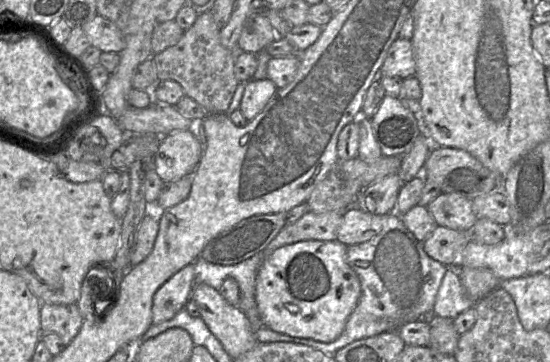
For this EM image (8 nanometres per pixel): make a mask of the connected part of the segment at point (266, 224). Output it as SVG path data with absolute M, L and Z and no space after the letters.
M302 203L288 211L253 215L243 219L211 239L202 250L199 258L220 265L238 264L262 252L284 227L294 223L308 212L310 212L308 204Z

